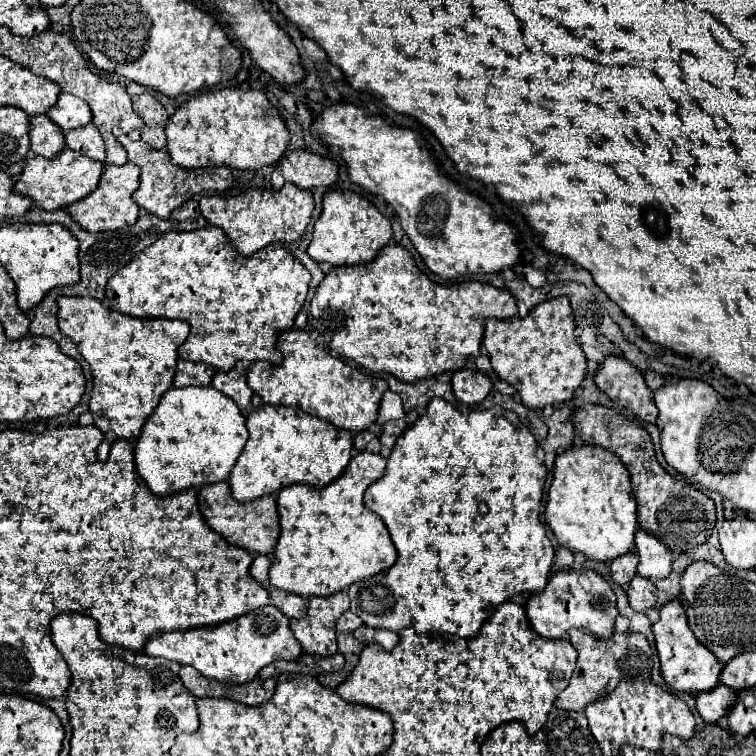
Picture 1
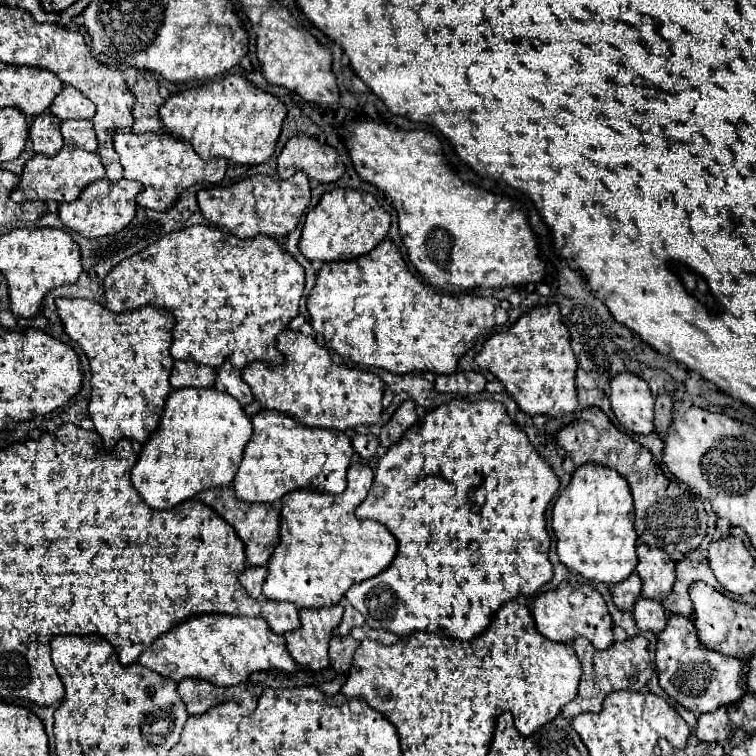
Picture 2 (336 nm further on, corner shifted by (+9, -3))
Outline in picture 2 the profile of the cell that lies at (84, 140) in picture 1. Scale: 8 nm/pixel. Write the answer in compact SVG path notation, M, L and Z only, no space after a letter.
M63 120L61 134L65 138L65 144L83 148L87 152L97 150L97 138L93 132L93 124L89 120Z

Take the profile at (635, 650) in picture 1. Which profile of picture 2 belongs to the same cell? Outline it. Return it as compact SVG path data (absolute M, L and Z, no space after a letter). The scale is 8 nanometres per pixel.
M633 636L623 642L615 642L607 650L595 650L591 642L587 642L587 638L575 638L573 648L583 666L583 676L579 682L577 696L561 708L563 718L573 718L581 712L599 712L605 694L613 690L641 692L645 690L649 678L653 676L653 664L649 658L649 642L643 636Z

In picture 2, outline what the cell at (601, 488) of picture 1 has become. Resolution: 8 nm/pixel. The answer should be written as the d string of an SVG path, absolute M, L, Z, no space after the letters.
M601 464L579 466L551 510L559 562L587 580L609 586L625 580L637 566L633 518L633 496L621 474Z

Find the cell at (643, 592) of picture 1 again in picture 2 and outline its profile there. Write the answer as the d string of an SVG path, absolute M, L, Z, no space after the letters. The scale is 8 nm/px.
M639 598L635 602L633 616L635 616L635 622L637 622L639 630L651 630L655 634L661 632L665 622L667 622L661 602L659 600L651 600L651 598Z

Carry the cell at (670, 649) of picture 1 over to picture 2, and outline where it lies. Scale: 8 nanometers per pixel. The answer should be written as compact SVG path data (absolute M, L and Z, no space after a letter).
M681 614L669 616L665 630L657 634L655 666L659 686L669 694L669 698L679 702L693 714L711 712L721 704L739 700L747 692L747 662L705 648L695 634L693 620Z

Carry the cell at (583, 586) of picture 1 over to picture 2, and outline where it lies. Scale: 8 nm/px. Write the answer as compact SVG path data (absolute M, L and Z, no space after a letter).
M589 584L581 586L581 594L583 594L583 604L581 606L573 606L569 602L569 596L575 588L557 588L557 590L549 590L539 594L534 602L532 614L535 620L535 626L539 630L539 634L543 634L547 640L553 642L571 642L577 636L587 638L595 650L605 650L609 648L615 640L613 640L613 620L609 616L609 610L603 596L591 588Z

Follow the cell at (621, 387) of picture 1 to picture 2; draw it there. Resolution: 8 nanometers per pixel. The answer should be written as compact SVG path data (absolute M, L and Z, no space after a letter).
M621 372L611 380L611 408L621 426L635 434L653 432L653 394L645 380Z

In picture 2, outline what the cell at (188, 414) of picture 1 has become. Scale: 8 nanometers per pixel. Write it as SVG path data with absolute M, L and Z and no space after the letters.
M215 388L173 390L167 396L159 428L149 436L131 470L131 484L145 504L157 510L169 510L201 490L227 486L237 472L251 434L251 422L231 394Z

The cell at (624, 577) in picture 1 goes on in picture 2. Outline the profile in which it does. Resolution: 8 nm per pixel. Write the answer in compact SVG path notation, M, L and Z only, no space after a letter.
M635 572L611 588L611 600L619 610L631 610L639 596L641 596L641 578Z

